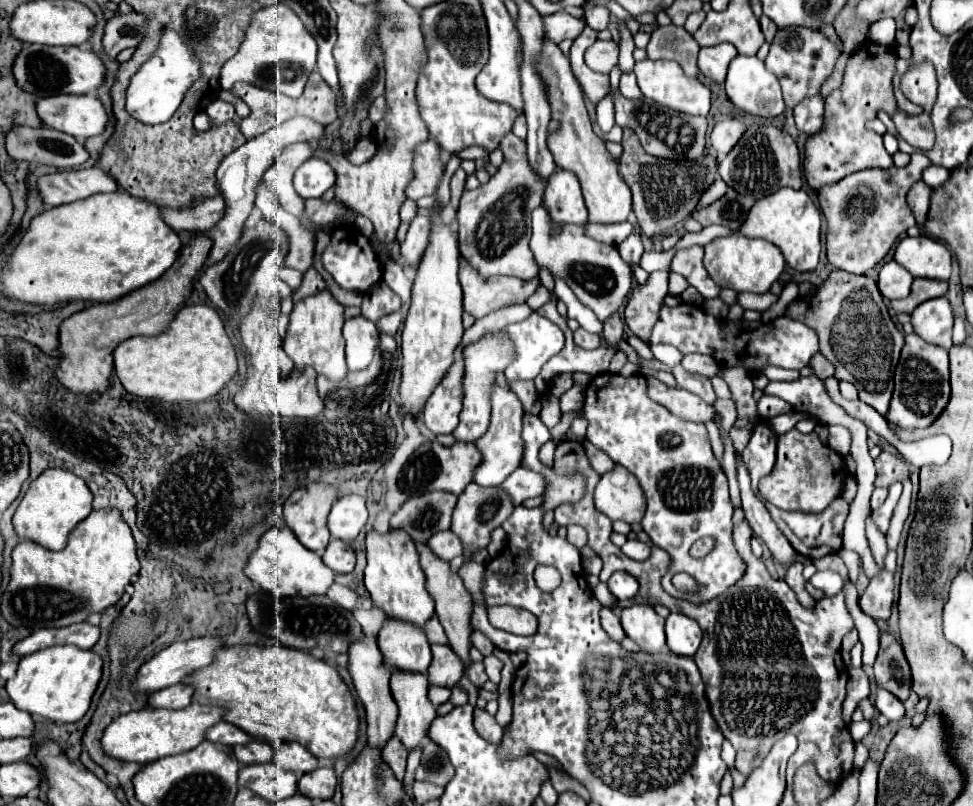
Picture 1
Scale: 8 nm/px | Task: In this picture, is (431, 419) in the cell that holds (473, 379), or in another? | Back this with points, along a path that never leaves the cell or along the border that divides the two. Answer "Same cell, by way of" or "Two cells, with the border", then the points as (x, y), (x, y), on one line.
Two cells, with the border (452, 434), (459, 424), (459, 415), (463, 408), (464, 399), (462, 380), (465, 374), (465, 360), (460, 355)

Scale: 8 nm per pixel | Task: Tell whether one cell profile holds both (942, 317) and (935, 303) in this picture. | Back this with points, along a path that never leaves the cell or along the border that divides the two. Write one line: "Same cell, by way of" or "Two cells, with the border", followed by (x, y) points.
Same cell, by way of (940, 310)

